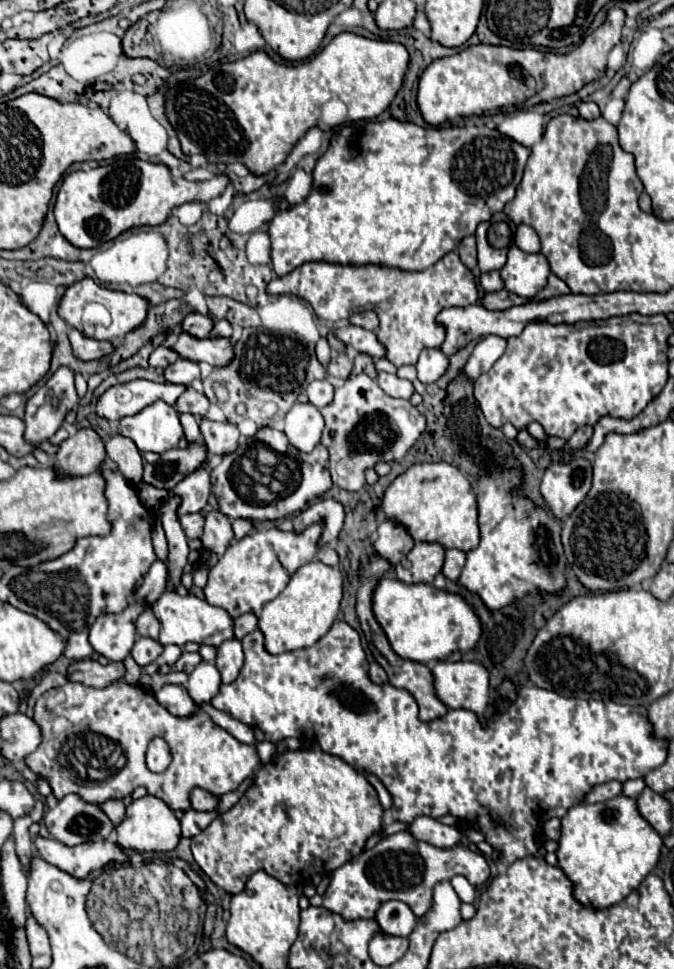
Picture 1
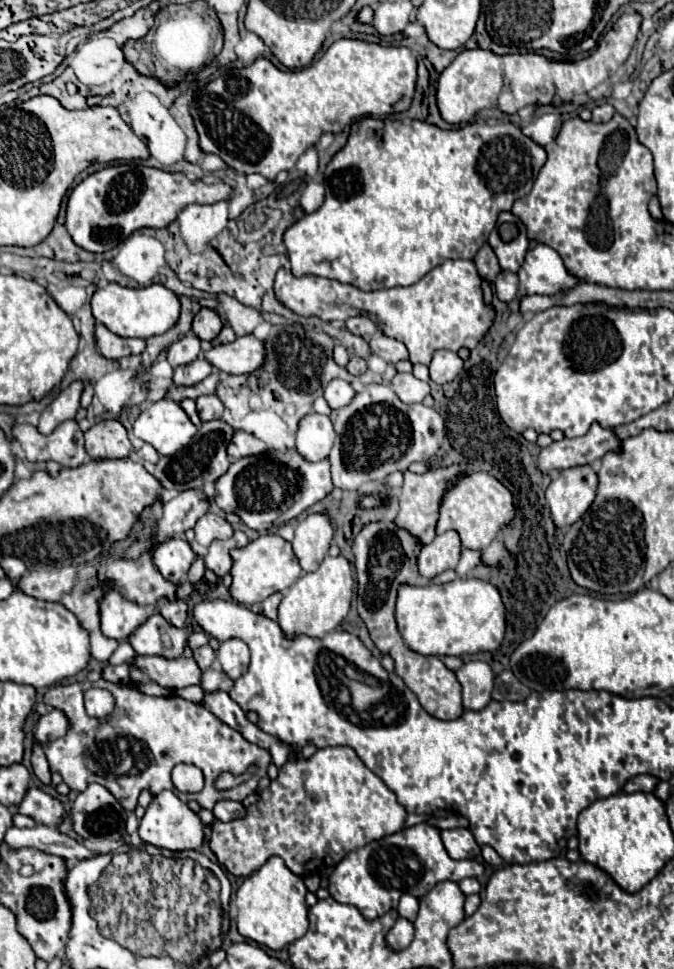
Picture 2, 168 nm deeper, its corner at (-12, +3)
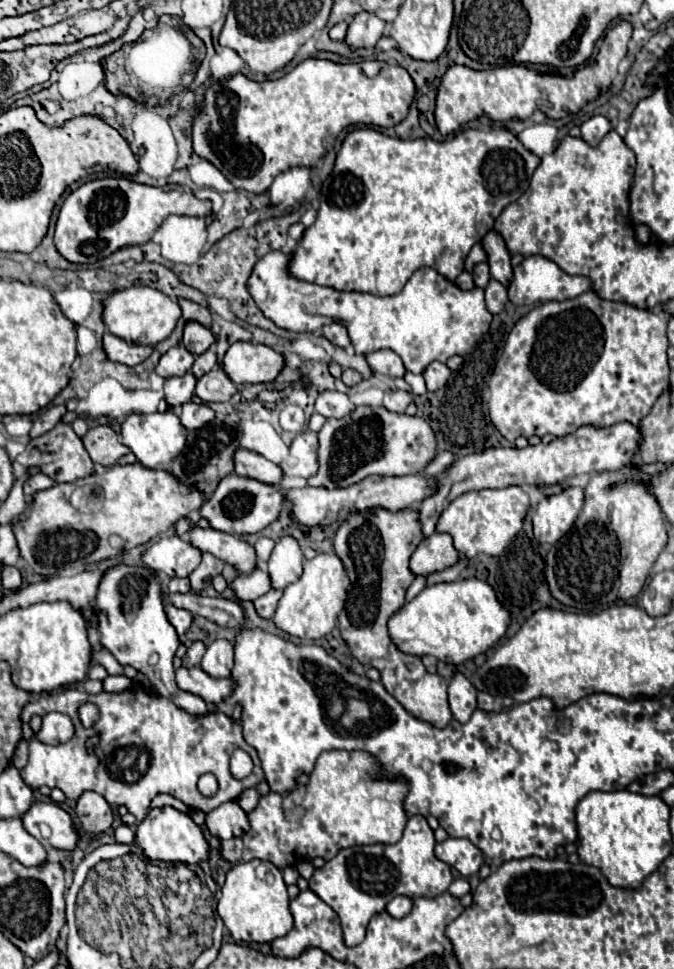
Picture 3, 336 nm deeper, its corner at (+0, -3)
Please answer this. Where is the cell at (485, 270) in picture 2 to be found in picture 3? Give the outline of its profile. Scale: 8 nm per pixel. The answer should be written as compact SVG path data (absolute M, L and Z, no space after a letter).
M481 262L473 268L473 280L475 280L475 286L479 288L485 288L487 282L491 280L491 274L489 274L489 264L487 262Z

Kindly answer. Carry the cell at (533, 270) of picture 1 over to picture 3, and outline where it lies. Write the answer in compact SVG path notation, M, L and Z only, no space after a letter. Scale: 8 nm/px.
M529 256L519 266L513 268L515 276L509 286L509 300L513 304L537 304L547 300L567 300L591 290L591 280L587 276L571 276L563 272L557 264L543 256Z

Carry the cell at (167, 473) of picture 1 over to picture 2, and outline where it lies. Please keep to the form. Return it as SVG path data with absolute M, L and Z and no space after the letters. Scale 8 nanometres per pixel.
M211 420L203 422L197 436L191 440L191 444L183 450L179 450L175 456L163 456L155 466L153 466L153 476L161 482L165 490L165 498L171 494L179 494L181 490L187 488L197 488L205 486L209 482L215 482L221 474L227 472L229 460L227 460L227 442L233 436L233 428L221 420Z

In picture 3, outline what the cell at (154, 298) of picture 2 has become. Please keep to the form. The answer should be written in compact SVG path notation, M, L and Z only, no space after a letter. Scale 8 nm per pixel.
M133 286L109 294L103 310L103 322L109 328L109 332L113 332L115 336L123 338L129 344L145 346L155 346L157 342L169 338L179 316L181 316L179 304L171 302L169 296L165 296L163 292L157 292L147 286Z

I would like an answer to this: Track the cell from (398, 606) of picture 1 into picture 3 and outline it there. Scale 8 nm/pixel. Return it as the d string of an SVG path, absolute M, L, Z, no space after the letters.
M477 578L427 586L389 620L389 634L401 652L435 656L447 664L463 664L487 652L507 628L509 612L505 612L493 588Z

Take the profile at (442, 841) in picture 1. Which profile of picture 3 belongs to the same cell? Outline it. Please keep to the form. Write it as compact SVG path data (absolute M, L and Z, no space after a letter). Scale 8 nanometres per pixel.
M447 838L435 846L437 858L459 870L463 876L473 876L485 864L483 852L467 838Z

